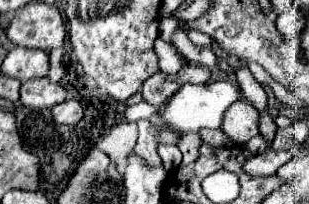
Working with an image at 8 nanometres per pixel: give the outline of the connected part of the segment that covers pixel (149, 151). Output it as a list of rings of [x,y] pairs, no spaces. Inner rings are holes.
[[[137,121],[139,127],[139,141],[135,145],[135,153],[145,161],[147,167],[163,167],[163,161],[157,153],[157,145],[155,139],[151,135],[151,123],[149,121]]]

